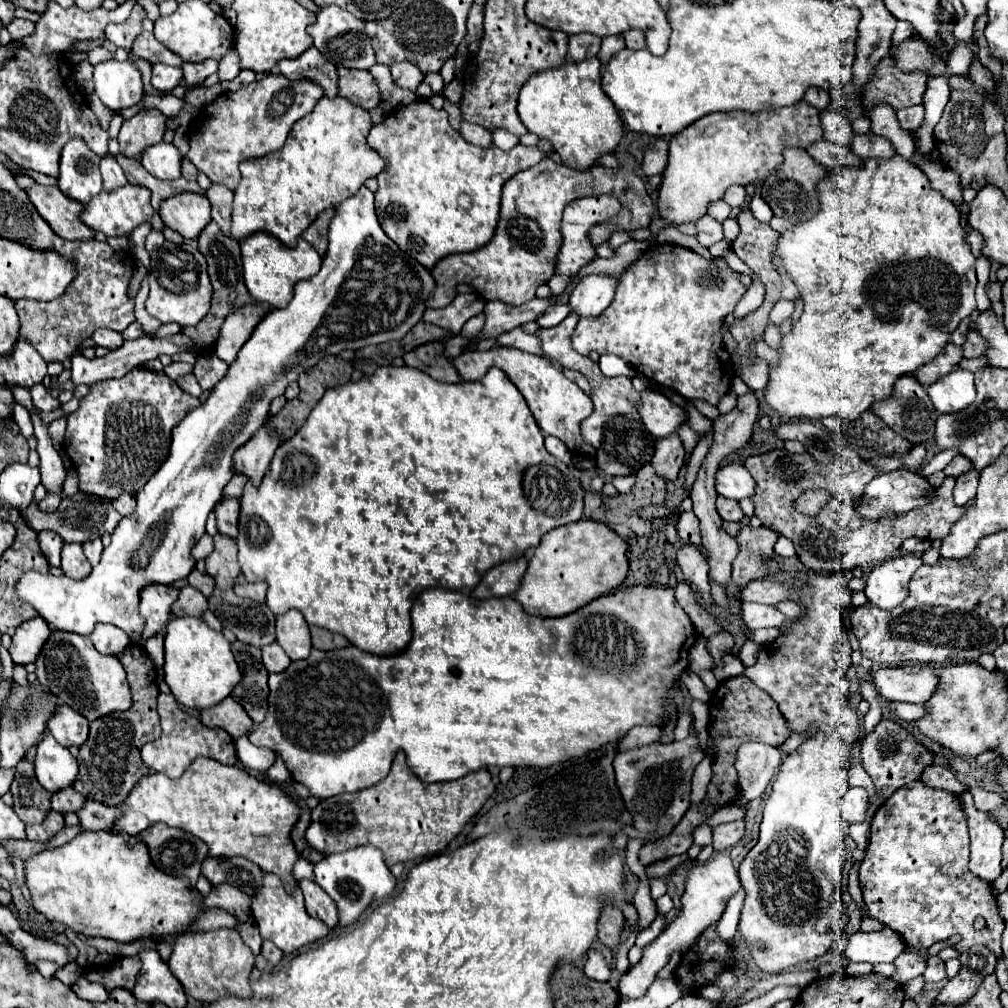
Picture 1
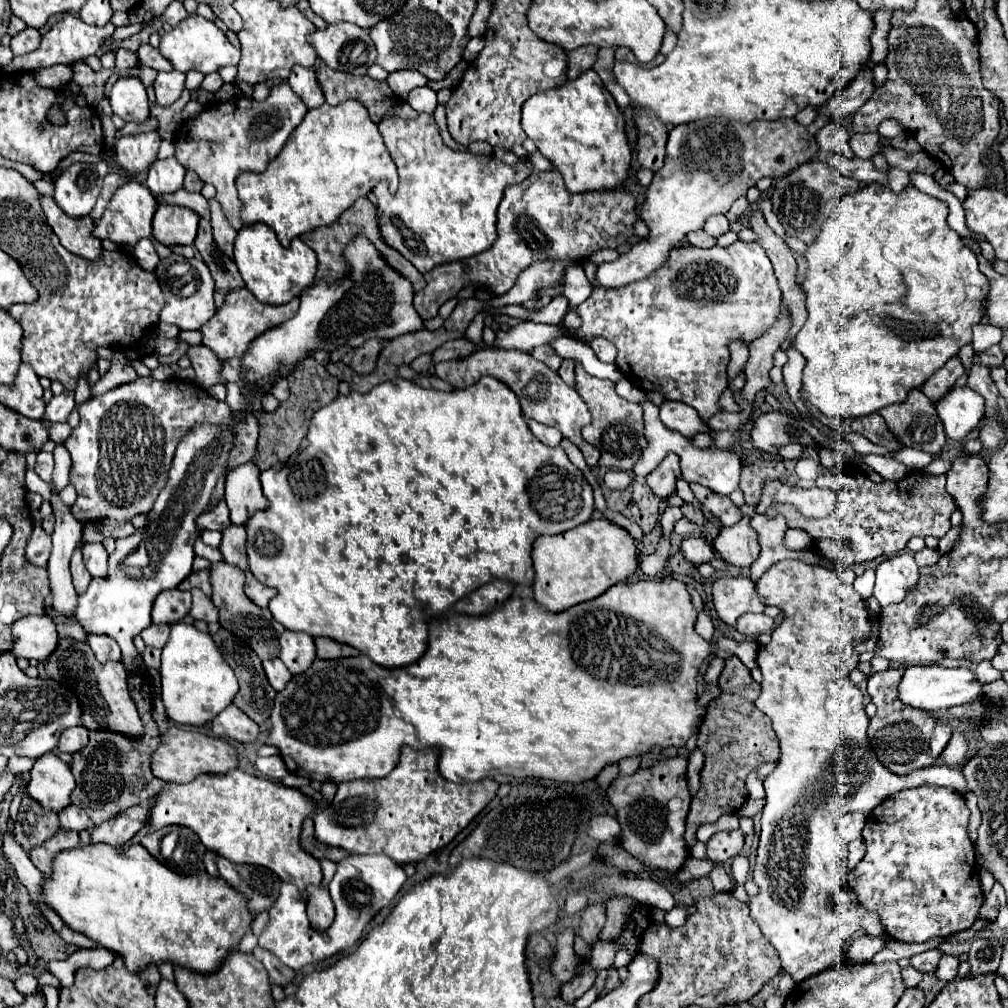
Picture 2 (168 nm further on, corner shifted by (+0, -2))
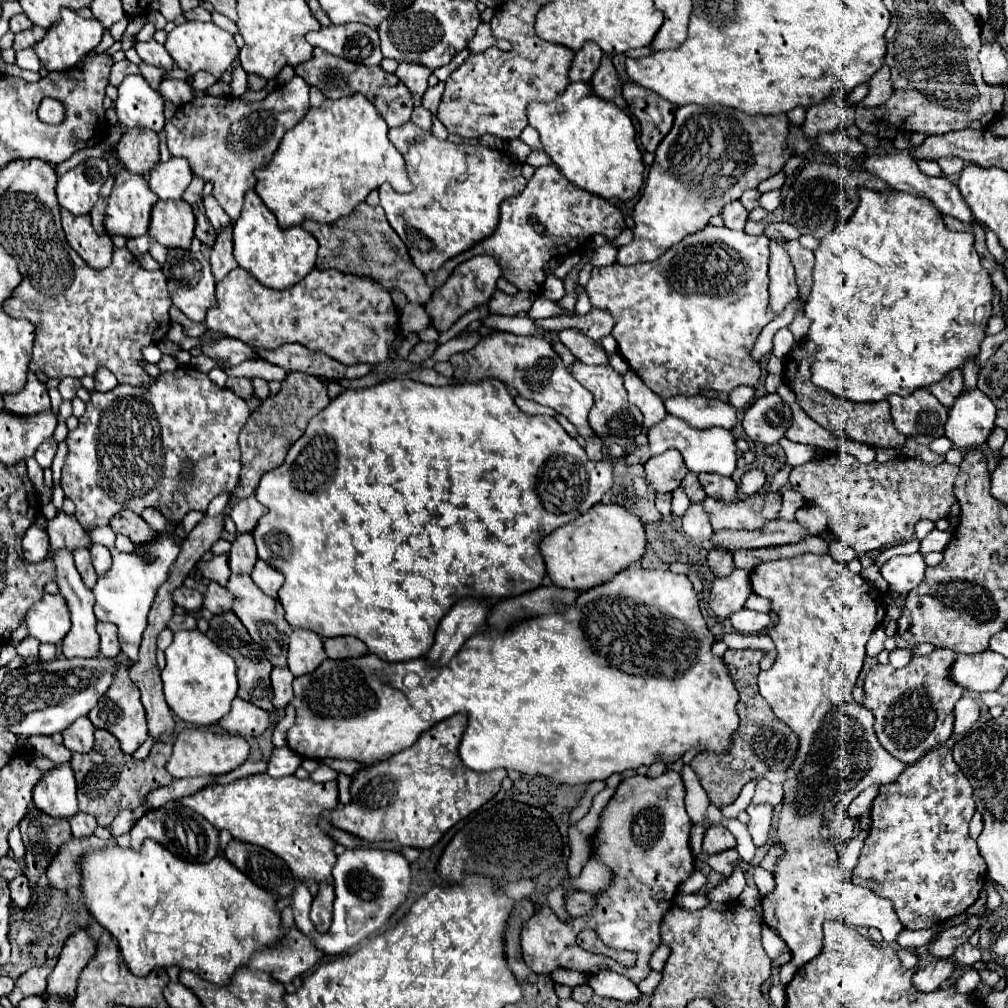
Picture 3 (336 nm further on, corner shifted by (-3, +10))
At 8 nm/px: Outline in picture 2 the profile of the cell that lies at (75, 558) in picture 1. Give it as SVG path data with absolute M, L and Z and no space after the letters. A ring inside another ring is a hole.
M76 548L76 550L74 550L74 554L72 554L70 570L72 570L72 584L74 584L76 592L78 592L78 594L82 594L82 592L88 588L88 584L90 584L92 576L90 576L90 574L88 574L88 570L84 568L84 562L82 562L82 552L80 552L80 548Z

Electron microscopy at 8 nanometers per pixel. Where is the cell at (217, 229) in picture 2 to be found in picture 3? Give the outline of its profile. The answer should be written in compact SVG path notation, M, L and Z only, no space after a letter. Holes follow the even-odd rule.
M223 226L223 230L219 230L215 246L211 250L211 268L217 282L223 280L233 268L237 268L233 256L233 226Z

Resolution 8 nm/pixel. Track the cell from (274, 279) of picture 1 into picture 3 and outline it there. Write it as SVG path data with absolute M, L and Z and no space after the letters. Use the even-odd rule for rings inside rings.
M249 190L245 194L241 216L233 228L233 240L235 240L233 254L237 264L267 288L273 290L291 288L315 268L315 260L317 260L315 238L311 238L311 234L307 234L301 226L281 230L275 214L263 204L263 200L255 194L255 190Z

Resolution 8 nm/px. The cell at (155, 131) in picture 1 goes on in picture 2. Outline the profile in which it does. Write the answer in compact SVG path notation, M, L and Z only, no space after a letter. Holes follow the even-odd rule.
M158 132L120 136L116 140L116 162L130 174L144 172L156 160L160 146Z

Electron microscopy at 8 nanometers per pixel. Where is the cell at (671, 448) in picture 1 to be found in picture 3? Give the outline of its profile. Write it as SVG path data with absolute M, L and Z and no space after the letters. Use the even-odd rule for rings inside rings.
M671 448L661 456L653 456L645 462L645 478L655 488L655 492L673 492L679 488L683 476L687 474L687 466L679 454L679 450Z

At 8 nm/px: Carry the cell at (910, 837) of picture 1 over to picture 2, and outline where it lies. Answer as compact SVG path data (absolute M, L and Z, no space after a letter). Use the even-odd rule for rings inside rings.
M932 784L896 792L868 814L862 830L866 856L858 868L848 874L848 884L864 908L880 914L890 938L900 942L926 942L934 936L950 936L968 930L974 924L984 896L980 872L976 872L978 866L974 866L974 846L966 832L968 818L970 810L966 808L962 794Z

